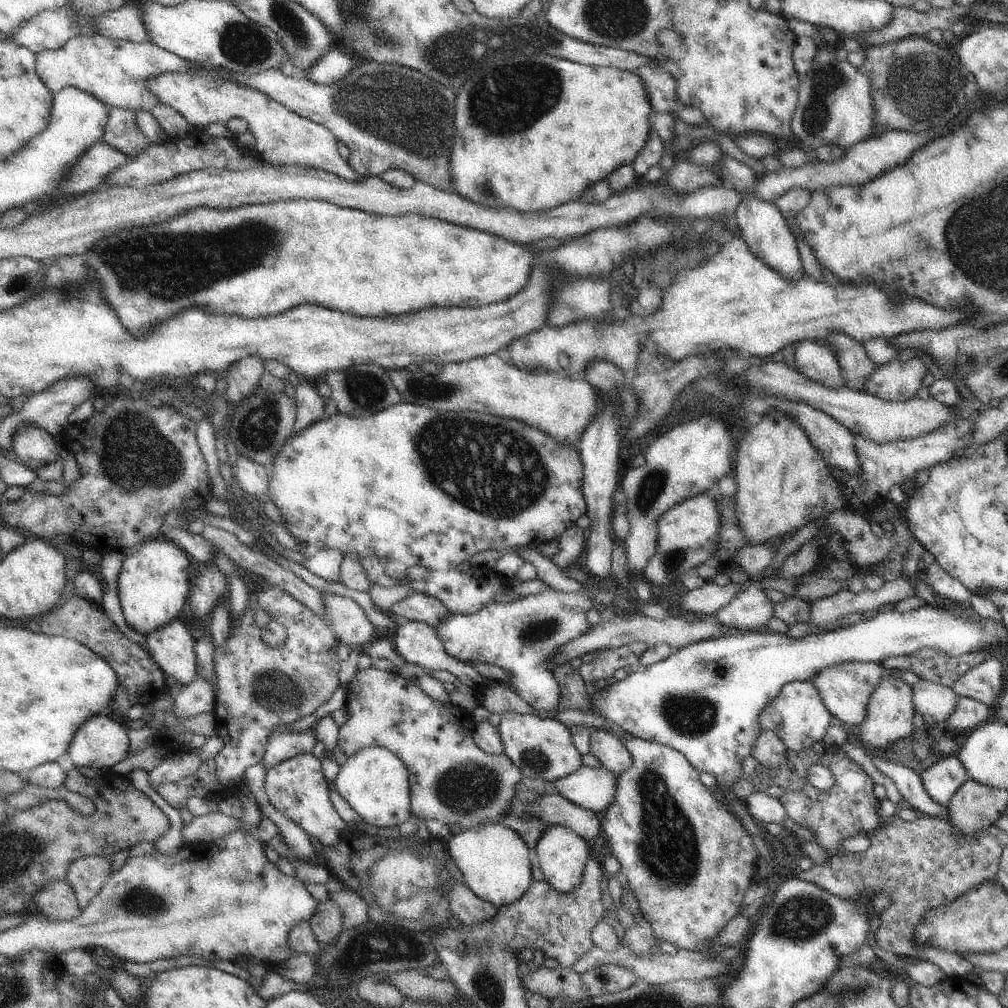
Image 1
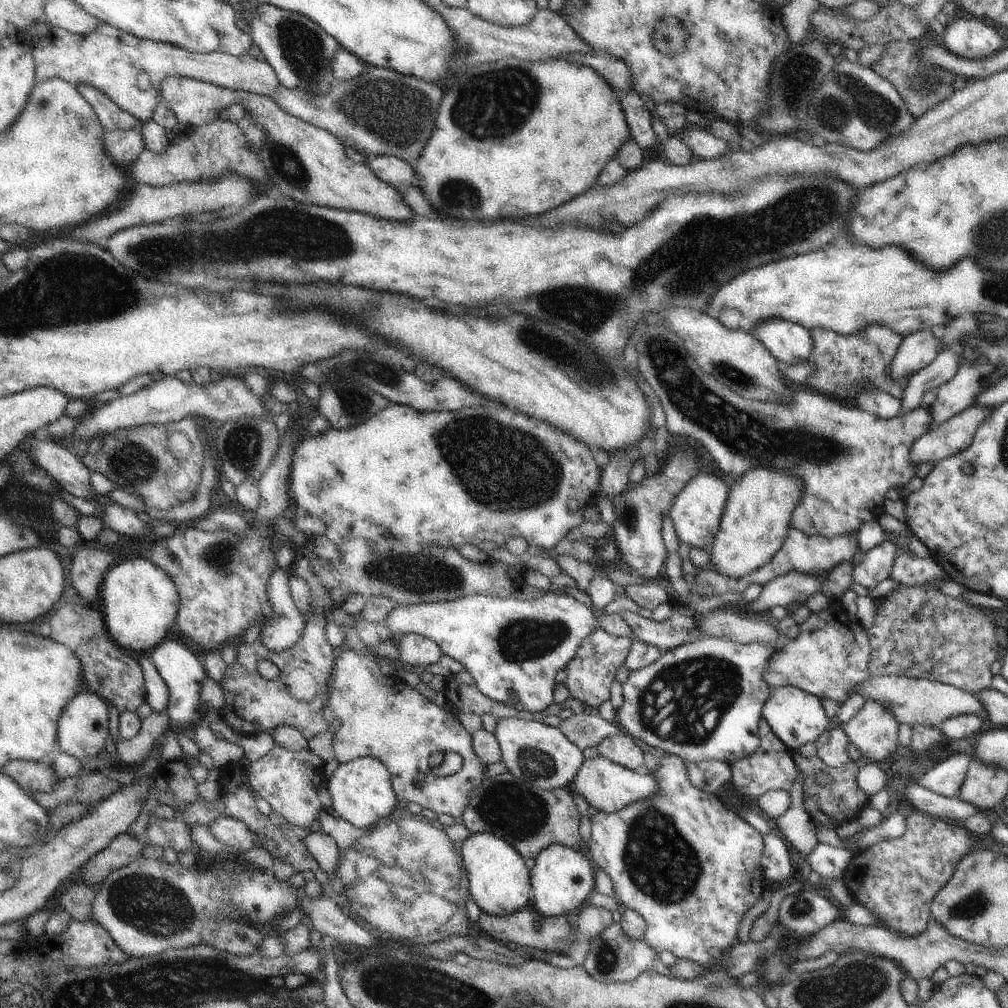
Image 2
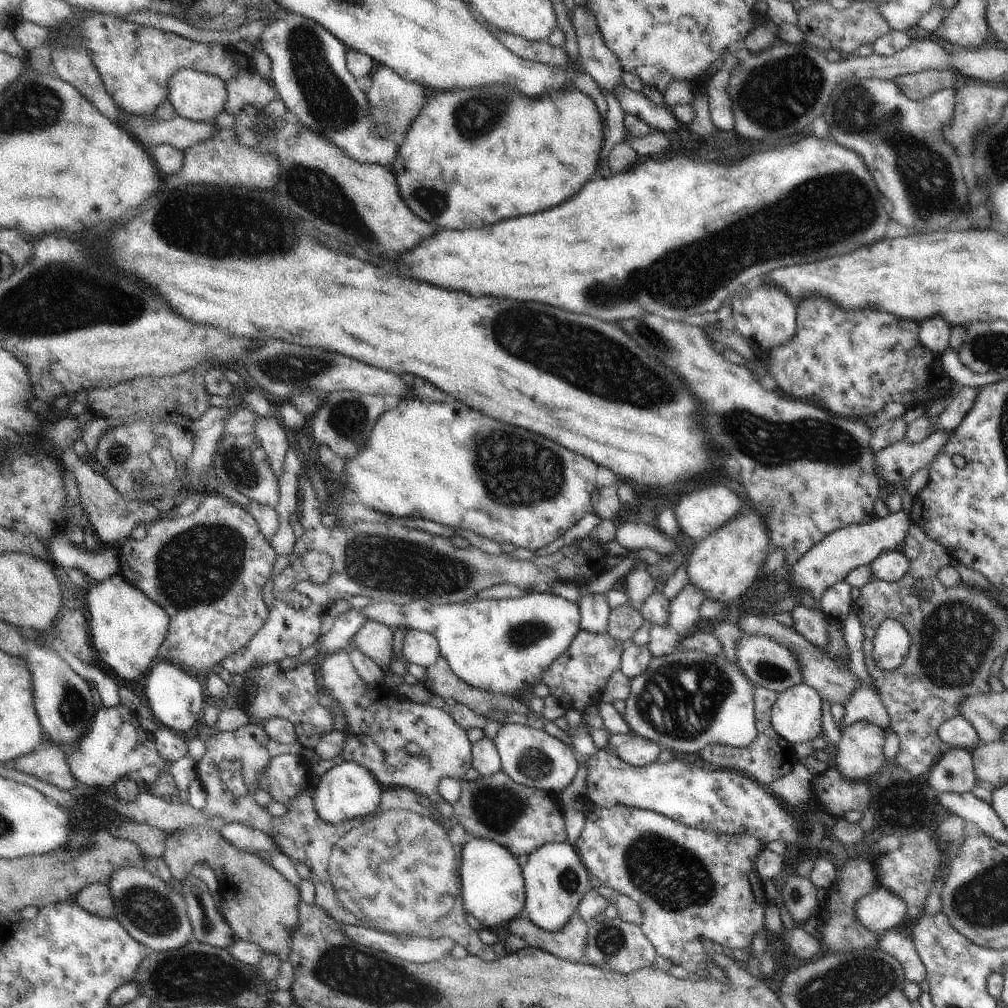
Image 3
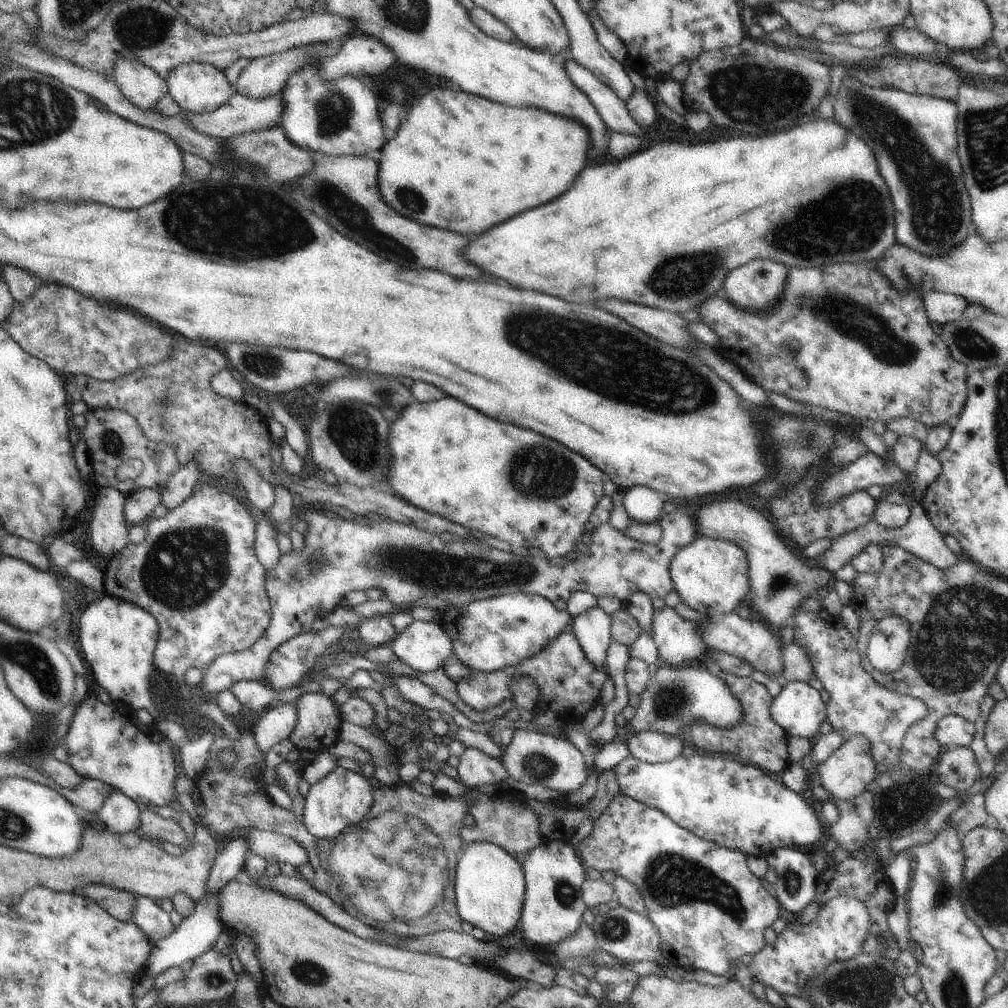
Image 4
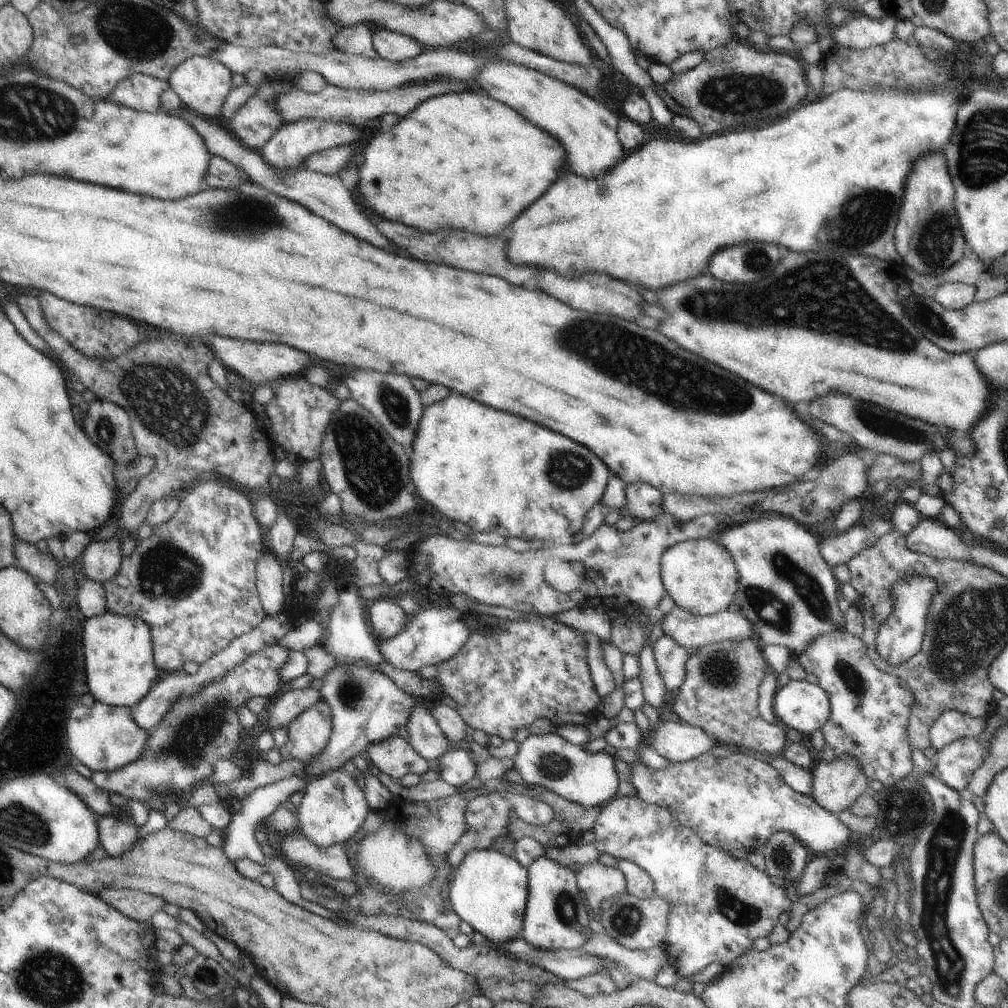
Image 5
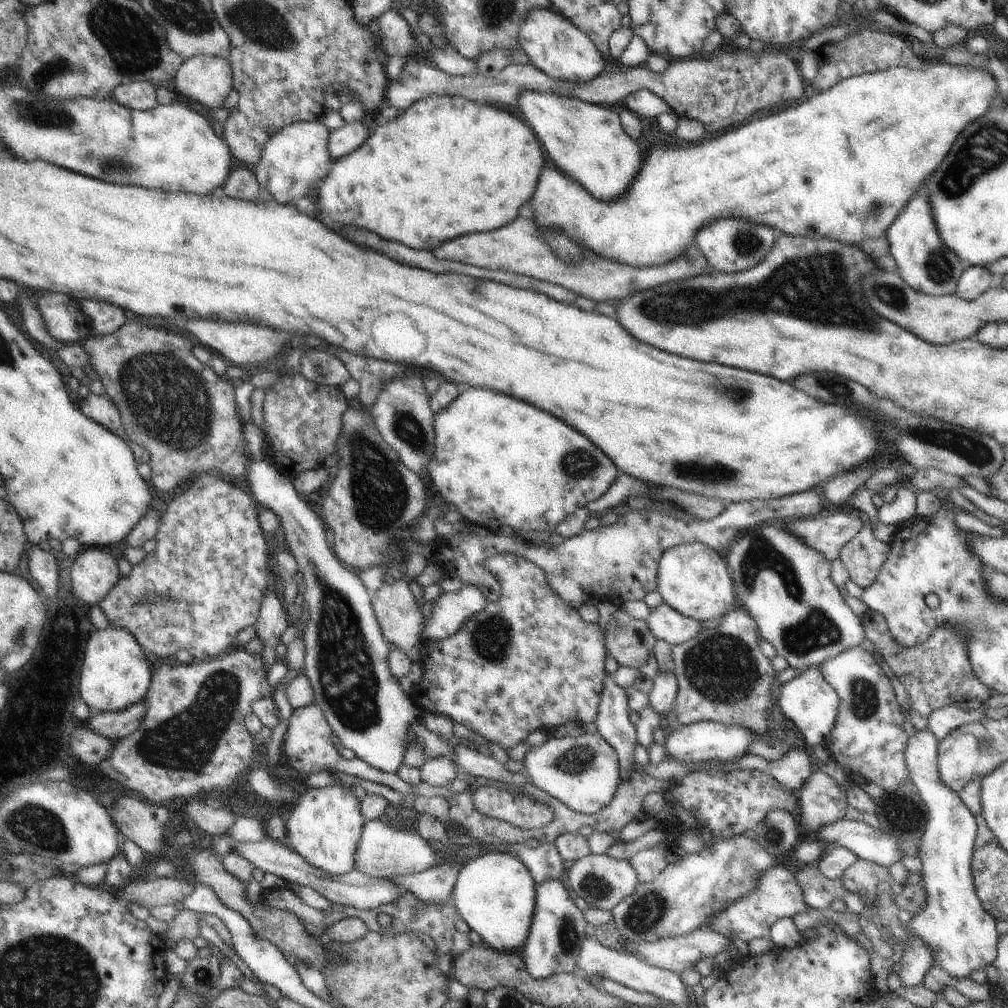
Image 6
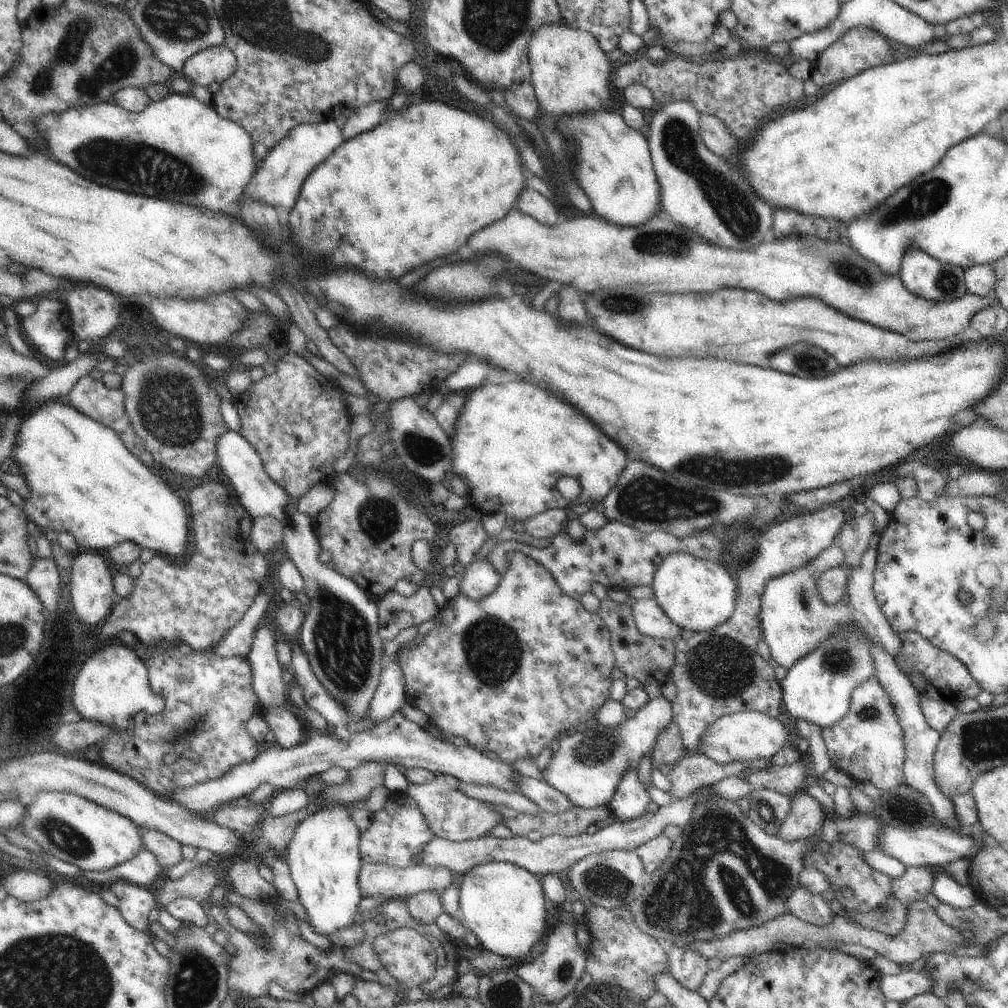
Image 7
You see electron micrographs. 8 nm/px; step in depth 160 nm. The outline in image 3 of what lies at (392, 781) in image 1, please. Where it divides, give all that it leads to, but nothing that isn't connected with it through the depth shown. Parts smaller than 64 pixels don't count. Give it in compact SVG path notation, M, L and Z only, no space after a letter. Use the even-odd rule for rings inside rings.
M342 761L327 771L312 790L318 814L327 823L343 823L372 816L380 806L383 787L368 769L354 761Z

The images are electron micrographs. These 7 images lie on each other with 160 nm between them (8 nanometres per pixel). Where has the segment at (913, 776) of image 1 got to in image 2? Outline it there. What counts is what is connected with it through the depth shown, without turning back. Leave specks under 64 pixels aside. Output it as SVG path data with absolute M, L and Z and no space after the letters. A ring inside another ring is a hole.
M910 782L909 787L905 790L905 794L911 805L921 813L926 813L932 818L942 818L948 822L962 824L974 813L985 812L960 800L957 796L950 798L936 794L924 788L918 782L916 784Z

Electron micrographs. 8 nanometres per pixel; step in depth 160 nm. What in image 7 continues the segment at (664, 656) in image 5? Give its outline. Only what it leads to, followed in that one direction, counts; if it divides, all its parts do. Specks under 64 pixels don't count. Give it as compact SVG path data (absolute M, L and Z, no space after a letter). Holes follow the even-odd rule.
M661 695L649 699L634 718L626 719L623 725L603 727L599 724L583 733L574 729L563 735L558 749L541 771L542 778L565 794L576 807L595 809L608 805L625 770L639 768L642 756L652 755L658 735L673 720L672 707L672 703Z

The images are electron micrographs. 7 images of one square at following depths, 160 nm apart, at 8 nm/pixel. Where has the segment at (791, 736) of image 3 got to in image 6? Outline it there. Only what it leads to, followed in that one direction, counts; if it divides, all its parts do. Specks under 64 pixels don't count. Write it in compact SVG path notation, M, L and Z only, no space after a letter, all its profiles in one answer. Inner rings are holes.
M819 666L803 670L802 674L781 686L778 692L780 710L798 727L810 746L825 742L834 726L839 707L838 693L824 680Z

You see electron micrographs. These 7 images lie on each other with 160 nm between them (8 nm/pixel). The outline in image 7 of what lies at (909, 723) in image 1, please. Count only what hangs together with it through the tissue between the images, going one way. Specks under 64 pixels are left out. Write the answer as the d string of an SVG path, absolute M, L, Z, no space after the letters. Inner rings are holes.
M807 786L791 798L791 809L779 828L778 838L788 842L807 839L821 830L827 815L822 804L807 791Z

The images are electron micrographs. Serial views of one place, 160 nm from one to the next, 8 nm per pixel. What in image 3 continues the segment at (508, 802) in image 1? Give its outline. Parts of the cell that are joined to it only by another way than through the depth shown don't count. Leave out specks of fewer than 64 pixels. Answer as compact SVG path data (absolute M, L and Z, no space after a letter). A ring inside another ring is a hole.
M348 649L324 657L317 667L321 692L329 693L330 698L340 704L346 718L345 741L340 751L343 760L361 764L373 773L383 788L407 788L418 796L430 798L441 812L443 822L452 823L454 805L438 793L438 784L442 778L460 781L472 767L473 743L468 739L467 730L436 703L410 701L384 683L371 687L356 672ZM408 742L415 742L422 747L419 756L406 752Z

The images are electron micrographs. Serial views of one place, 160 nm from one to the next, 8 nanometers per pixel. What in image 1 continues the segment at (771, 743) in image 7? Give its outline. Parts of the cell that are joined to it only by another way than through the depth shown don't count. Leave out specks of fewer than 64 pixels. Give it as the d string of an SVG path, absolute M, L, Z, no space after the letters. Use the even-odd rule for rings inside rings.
M596 728L591 732L589 753L617 776L627 771L633 761L630 751L622 744L619 736L606 729Z

